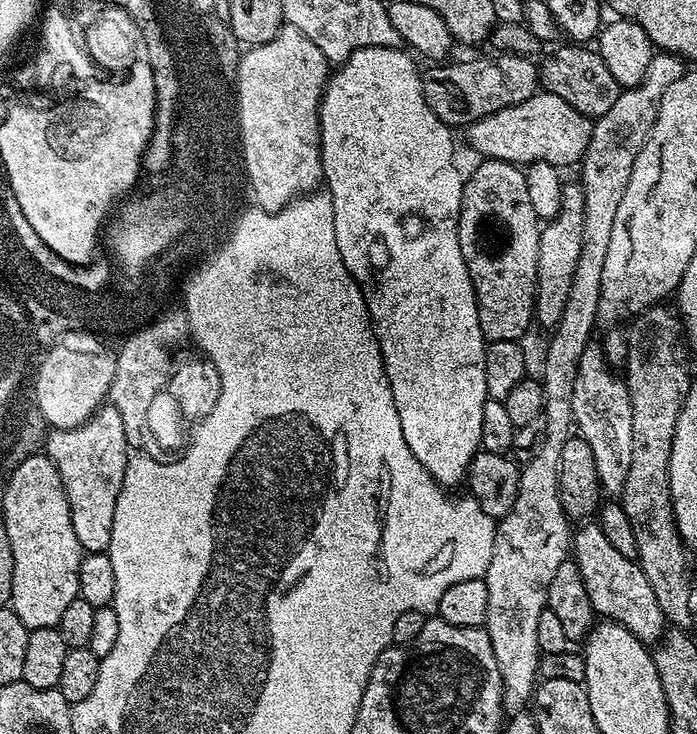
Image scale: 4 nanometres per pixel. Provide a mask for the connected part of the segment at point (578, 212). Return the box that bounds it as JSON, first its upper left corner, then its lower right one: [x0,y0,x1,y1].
[535,182,584,326]

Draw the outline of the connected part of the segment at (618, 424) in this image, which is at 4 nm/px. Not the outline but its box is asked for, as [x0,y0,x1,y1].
[572,342,634,497]

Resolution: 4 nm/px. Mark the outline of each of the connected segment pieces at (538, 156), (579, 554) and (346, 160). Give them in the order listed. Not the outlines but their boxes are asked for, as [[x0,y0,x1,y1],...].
[[467,90,593,170],[570,522,668,644],[320,47,489,485]]

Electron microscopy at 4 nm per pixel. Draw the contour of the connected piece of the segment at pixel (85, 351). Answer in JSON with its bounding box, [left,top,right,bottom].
[35,335,116,429]

